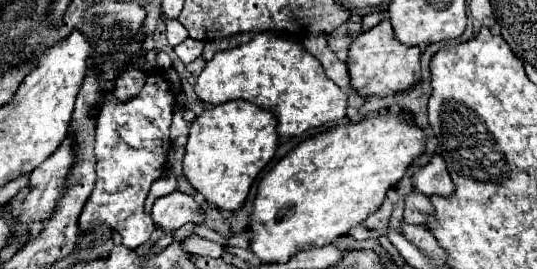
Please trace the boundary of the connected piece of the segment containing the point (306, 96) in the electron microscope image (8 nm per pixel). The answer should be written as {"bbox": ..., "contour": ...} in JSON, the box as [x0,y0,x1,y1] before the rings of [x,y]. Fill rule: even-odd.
{"bbox":[195,34,347,136],"contour":[[[257,34],[243,46],[217,52],[199,74],[195,92],[213,106],[241,98],[271,110],[277,116],[279,136],[299,136],[309,128],[341,120],[347,108],[347,94],[327,78],[321,62],[303,44],[269,34]]]}

